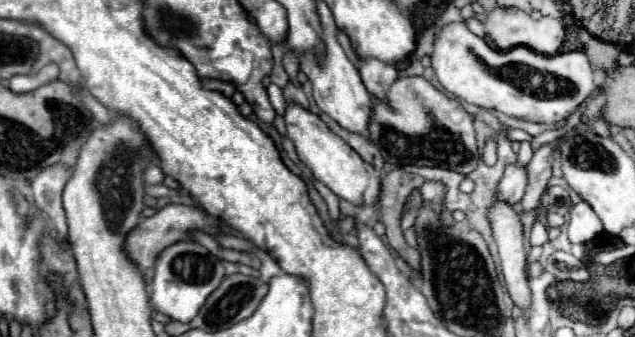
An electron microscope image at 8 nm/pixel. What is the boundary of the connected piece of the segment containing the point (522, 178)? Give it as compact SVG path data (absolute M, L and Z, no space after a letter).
M513 163L505 169L505 175L497 187L497 197L515 205L517 201L521 201L525 189L527 189L527 169Z

